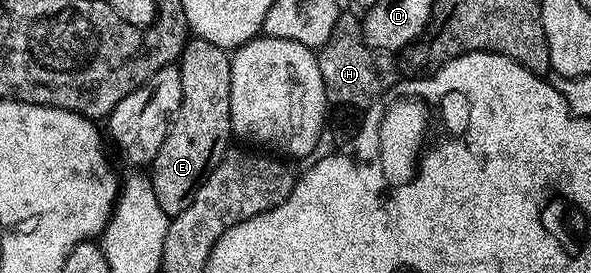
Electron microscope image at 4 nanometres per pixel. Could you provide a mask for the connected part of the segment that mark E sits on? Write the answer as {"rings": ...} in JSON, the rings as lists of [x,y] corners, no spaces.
{"rings":[[[199,38],[189,39],[180,53],[178,61],[182,78],[182,100],[168,125],[166,142],[162,150],[152,159],[150,175],[158,206],[169,218],[182,214],[194,194],[206,182],[206,178],[218,166],[218,162],[229,151],[228,140],[233,139],[230,122],[230,70],[232,57],[214,42]]]}

